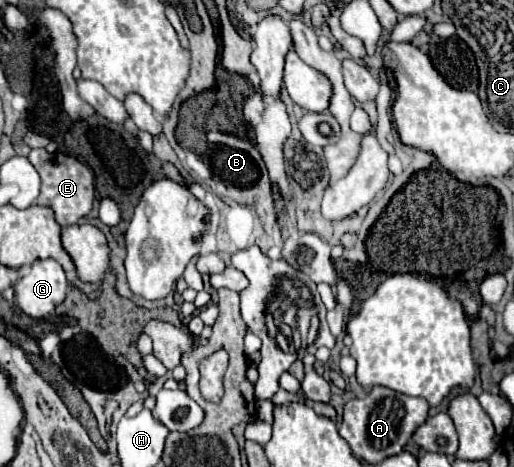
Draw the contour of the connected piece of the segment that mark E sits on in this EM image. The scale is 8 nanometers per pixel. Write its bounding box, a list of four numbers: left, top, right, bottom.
[28,148,96,226]

